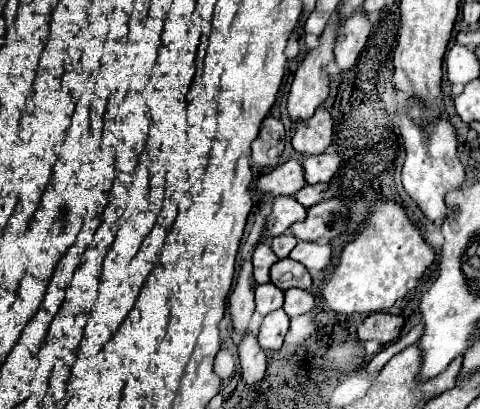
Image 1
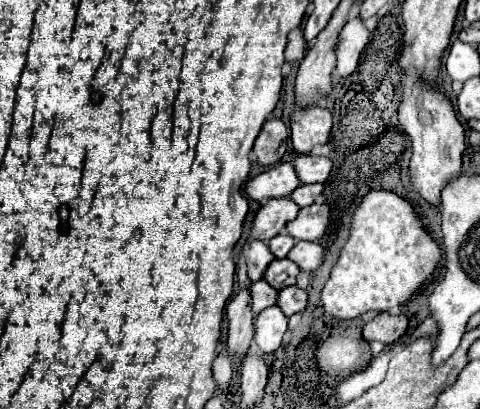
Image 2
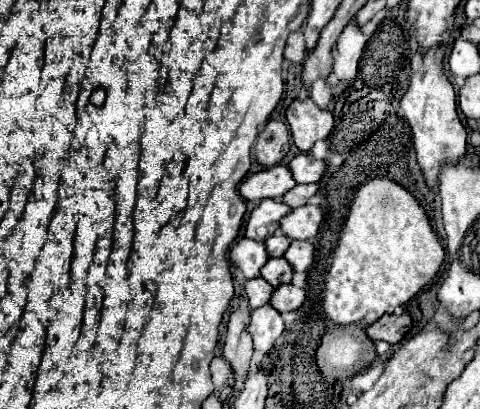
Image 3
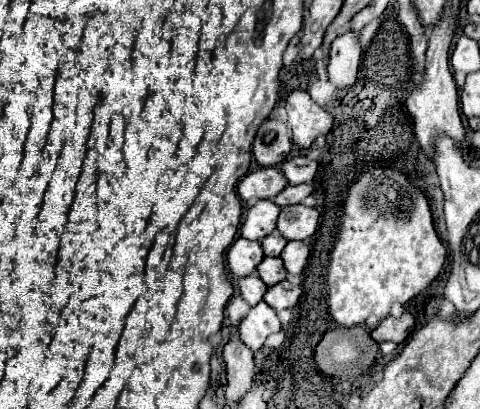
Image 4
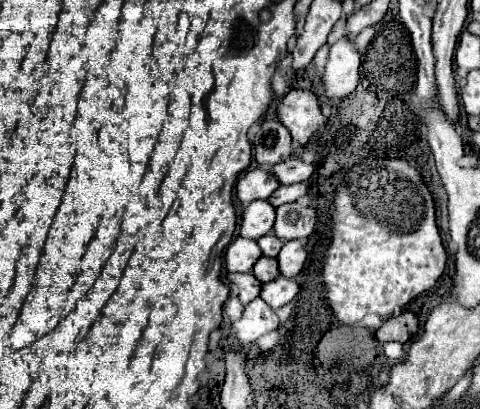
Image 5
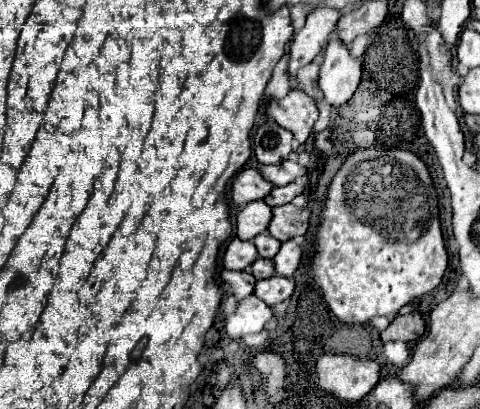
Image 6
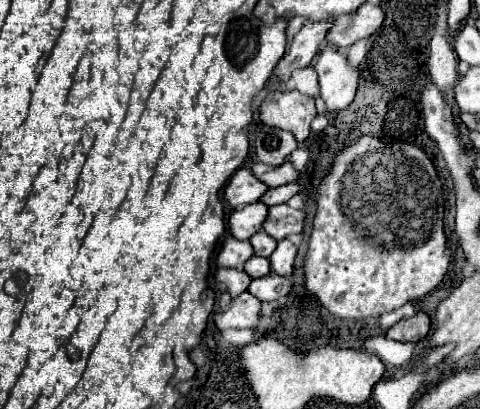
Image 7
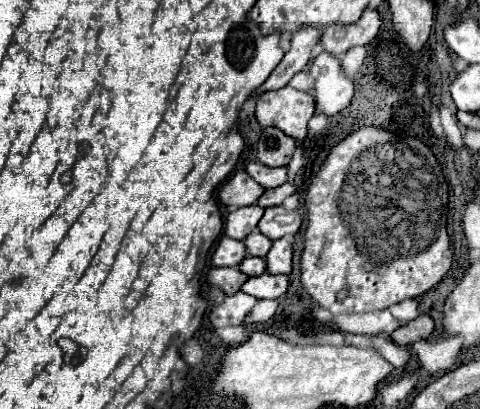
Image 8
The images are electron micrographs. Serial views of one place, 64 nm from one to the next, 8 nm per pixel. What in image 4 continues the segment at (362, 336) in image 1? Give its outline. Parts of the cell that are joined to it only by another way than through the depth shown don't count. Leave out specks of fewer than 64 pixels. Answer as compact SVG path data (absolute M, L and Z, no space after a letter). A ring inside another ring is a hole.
M404 312L400 318L394 318L394 316L388 316L384 318L372 332L370 336L376 340L376 342L394 342L394 344L402 344L406 340L406 336L414 330L414 318L412 314Z

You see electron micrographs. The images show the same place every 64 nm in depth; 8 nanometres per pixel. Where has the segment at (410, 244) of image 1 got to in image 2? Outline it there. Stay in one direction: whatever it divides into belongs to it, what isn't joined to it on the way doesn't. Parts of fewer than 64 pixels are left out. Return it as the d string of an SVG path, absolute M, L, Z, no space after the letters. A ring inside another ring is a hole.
M372 190L356 210L350 238L322 290L324 310L344 320L370 310L390 310L410 298L410 294L434 272L440 256L438 244L422 228L406 200L386 190Z

